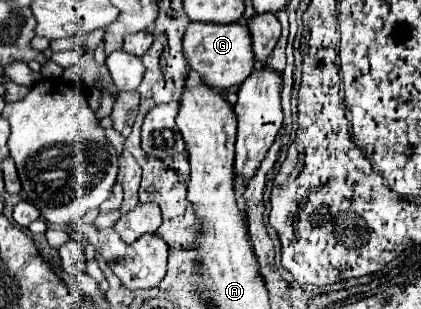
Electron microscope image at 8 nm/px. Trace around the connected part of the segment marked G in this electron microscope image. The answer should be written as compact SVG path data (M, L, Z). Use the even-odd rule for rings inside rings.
M190 23L182 39L182 51L188 61L188 67L196 71L208 87L216 91L238 87L240 81L244 81L244 77L248 77L248 73L254 69L250 33L244 23L232 23L232 25Z

